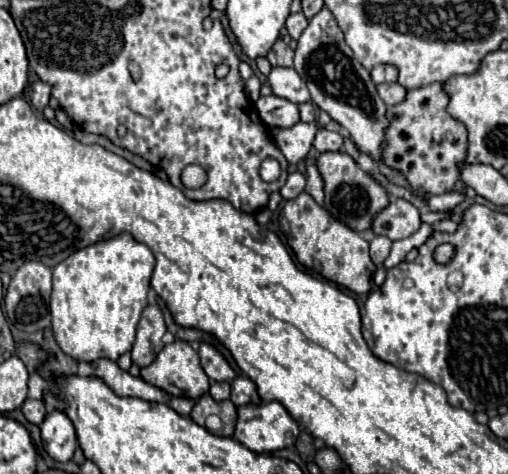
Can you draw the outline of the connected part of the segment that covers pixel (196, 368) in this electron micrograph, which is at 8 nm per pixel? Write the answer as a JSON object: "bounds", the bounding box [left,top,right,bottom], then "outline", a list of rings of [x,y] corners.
{"bounds":[140,340,210,400],"outline":[[[176,340],[172,344],[166,344],[162,348],[162,352],[156,356],[156,360],[150,366],[144,366],[140,370],[140,376],[148,384],[160,388],[162,392],[168,392],[170,396],[180,396],[180,398],[192,398],[192,400],[196,400],[202,394],[206,394],[208,388],[210,388],[210,380],[208,380],[206,372],[200,366],[198,352],[188,342],[184,342],[184,340]]]}

